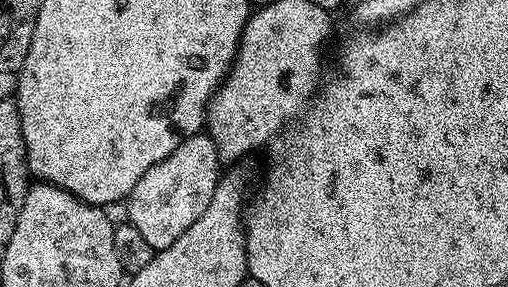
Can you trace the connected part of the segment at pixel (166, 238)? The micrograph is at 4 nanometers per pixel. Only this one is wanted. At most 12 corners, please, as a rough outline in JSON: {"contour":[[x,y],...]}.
{"contour":[[188,136],[127,197],[154,250],[207,210],[222,171],[213,137]]}

